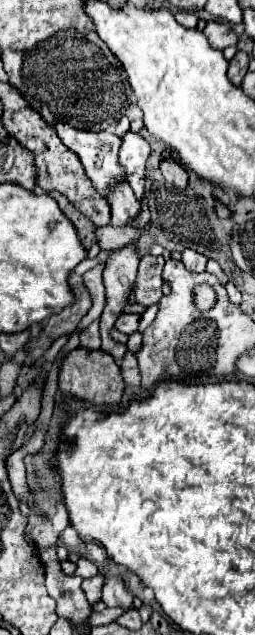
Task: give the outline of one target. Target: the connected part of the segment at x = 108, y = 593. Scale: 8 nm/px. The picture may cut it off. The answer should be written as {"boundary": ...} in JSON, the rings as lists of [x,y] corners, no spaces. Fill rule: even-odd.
{"boundary":[[[110,577],[104,583],[102,589],[102,601],[106,603],[106,607],[122,607],[122,609],[130,609],[134,595],[130,593],[130,589],[122,583],[122,579],[118,577]]]}

